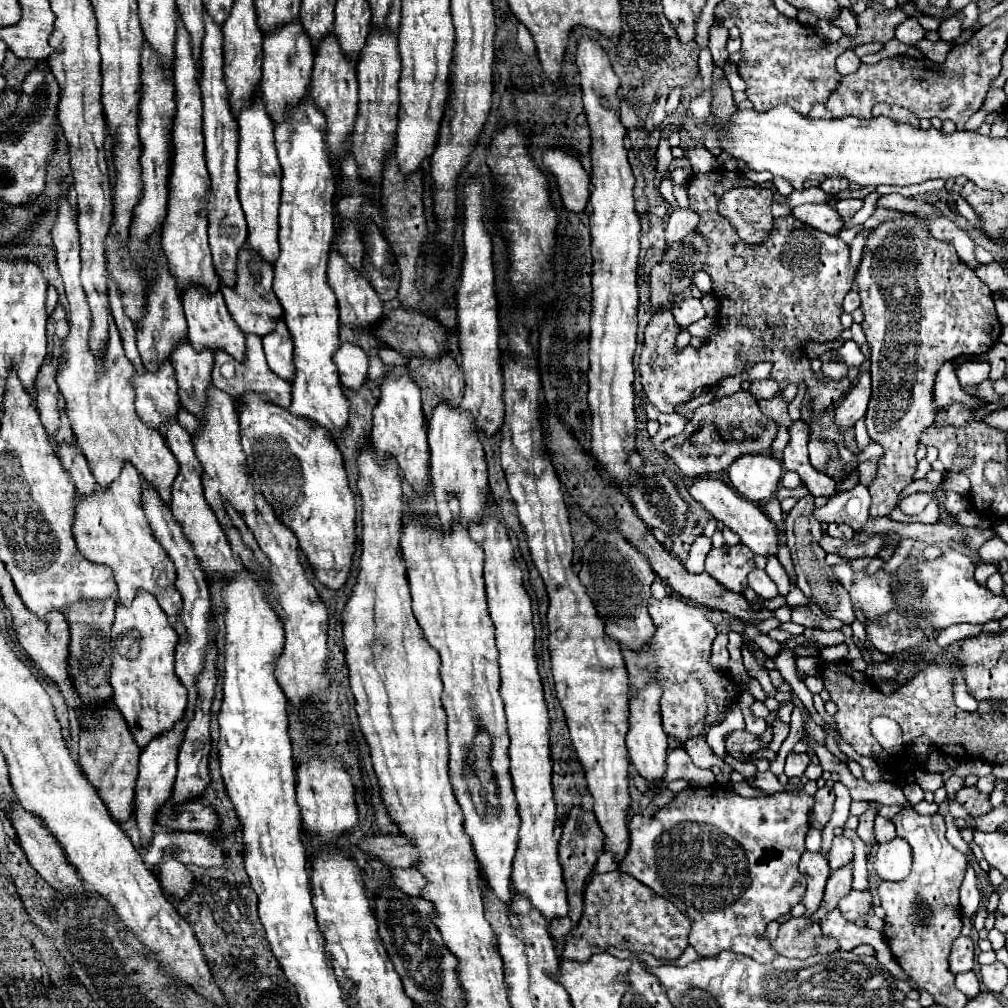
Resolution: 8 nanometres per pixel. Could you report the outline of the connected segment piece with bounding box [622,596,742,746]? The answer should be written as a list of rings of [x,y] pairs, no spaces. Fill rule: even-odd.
[[[666,596],[662,600],[650,598],[648,612],[656,626],[650,638],[650,646],[638,652],[630,648],[626,650],[622,648],[622,656],[630,680],[630,694],[636,696],[638,690],[642,690],[648,684],[648,680],[654,676],[662,688],[660,714],[662,714],[664,732],[668,736],[674,736],[678,744],[684,746],[684,742],[690,738],[706,736],[706,726],[708,726],[706,696],[710,694],[716,700],[720,722],[722,722],[726,718],[728,706],[736,702],[742,688],[732,680],[732,676],[724,676],[726,674],[724,670],[714,668],[708,662],[712,652],[712,642],[716,638],[716,628],[712,626],[712,622],[706,620],[702,606],[682,602],[674,596]]]

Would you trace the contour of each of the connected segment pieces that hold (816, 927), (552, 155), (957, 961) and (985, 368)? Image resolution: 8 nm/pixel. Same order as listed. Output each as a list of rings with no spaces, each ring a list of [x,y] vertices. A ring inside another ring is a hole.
[[[810,914],[784,922],[772,946],[786,958],[808,958],[812,954],[832,954],[838,950],[838,942],[828,938],[822,932],[820,922]]]
[[[546,150],[542,162],[548,172],[558,180],[564,206],[572,212],[584,212],[590,200],[590,174],[582,168],[580,160],[566,150]]]
[[[960,936],[950,952],[950,972],[962,974],[970,972],[974,966],[974,942],[966,936]]]
[[[970,360],[958,366],[958,380],[962,386],[966,384],[980,384],[982,380],[988,378],[990,372],[990,364],[988,362],[978,362],[978,360]]]

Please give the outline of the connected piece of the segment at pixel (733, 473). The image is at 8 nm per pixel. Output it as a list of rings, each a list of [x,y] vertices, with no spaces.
[[[762,454],[742,456],[728,470],[732,488],[752,502],[770,498],[778,488],[780,476],[782,476],[780,462],[774,456]]]

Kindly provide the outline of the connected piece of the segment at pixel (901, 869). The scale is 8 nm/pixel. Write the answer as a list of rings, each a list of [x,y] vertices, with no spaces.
[[[902,838],[878,844],[874,854],[874,870],[882,880],[902,880],[910,874],[912,852],[910,844]]]

